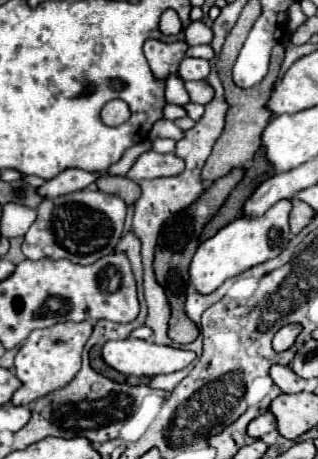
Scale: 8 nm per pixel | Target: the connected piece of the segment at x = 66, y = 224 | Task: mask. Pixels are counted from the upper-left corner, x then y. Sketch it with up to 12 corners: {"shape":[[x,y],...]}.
{"shape":[[103,191],[45,199],[27,259],[95,263],[115,251],[127,207]]}

